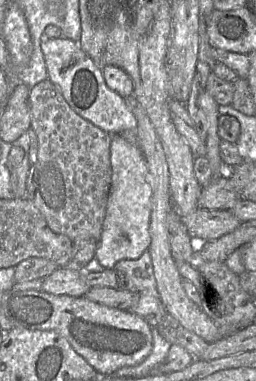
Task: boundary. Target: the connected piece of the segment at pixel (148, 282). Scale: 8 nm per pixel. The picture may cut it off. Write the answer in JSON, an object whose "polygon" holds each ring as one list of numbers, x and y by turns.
{"polygon":[[148,249,137,259,118,261,113,269,122,278,124,287,121,289,131,292,141,292,145,289,156,290,156,279]]}

